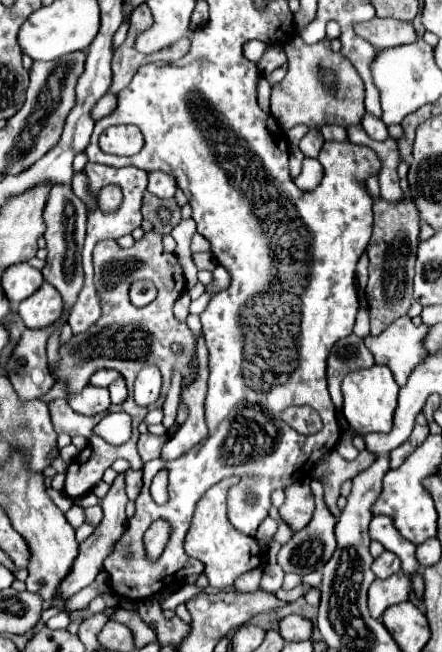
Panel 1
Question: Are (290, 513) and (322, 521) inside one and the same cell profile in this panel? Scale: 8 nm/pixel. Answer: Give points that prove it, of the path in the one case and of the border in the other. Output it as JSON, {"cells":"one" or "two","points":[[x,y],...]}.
{"cells":"two","points":[[294,532],[304,529],[311,522],[311,519],[314,515],[316,503],[315,496],[313,495],[310,486],[312,478]]}

